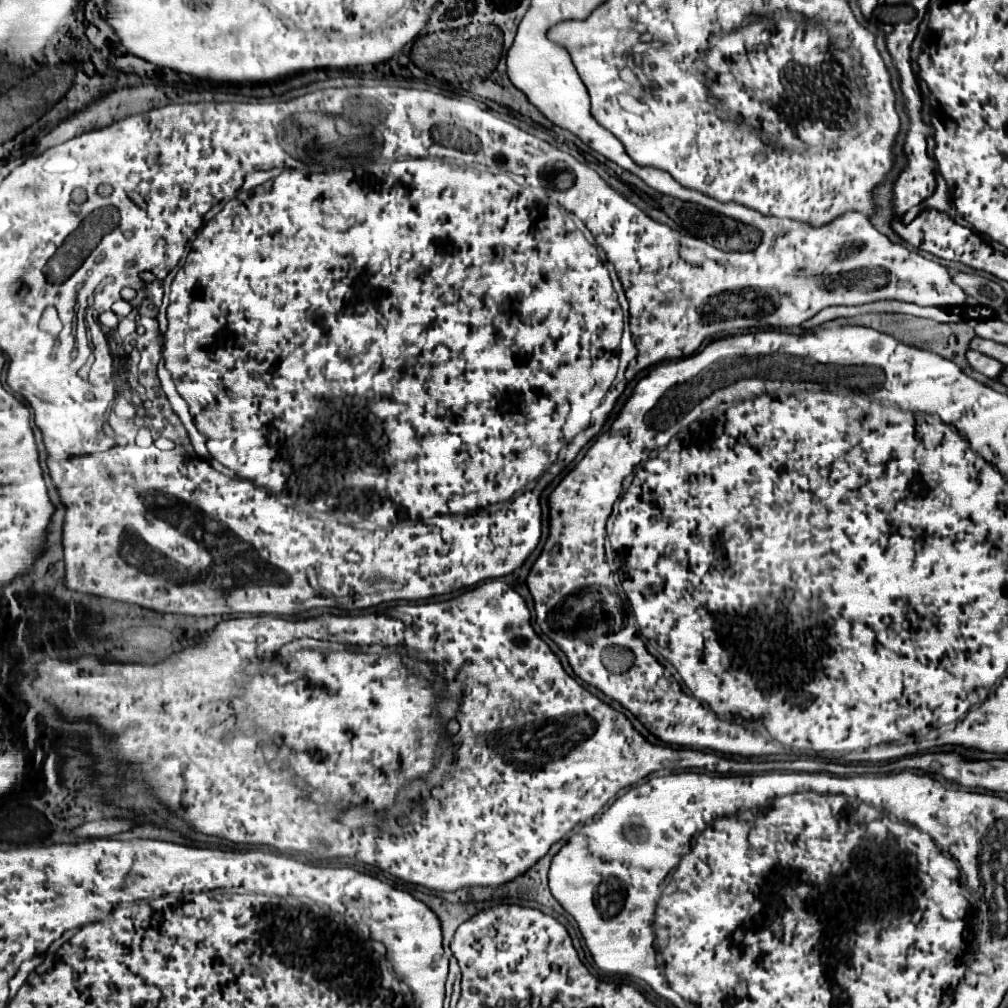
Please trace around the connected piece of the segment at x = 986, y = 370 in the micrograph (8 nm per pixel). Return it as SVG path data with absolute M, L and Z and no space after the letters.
M970 350L966 358L968 358L968 362L972 364L974 370L978 370L980 374L984 374L988 378L994 378L996 380L1004 372L1004 364L998 362L998 360L994 360L994 358L990 358L990 356L986 356L986 354L980 354L980 352Z

